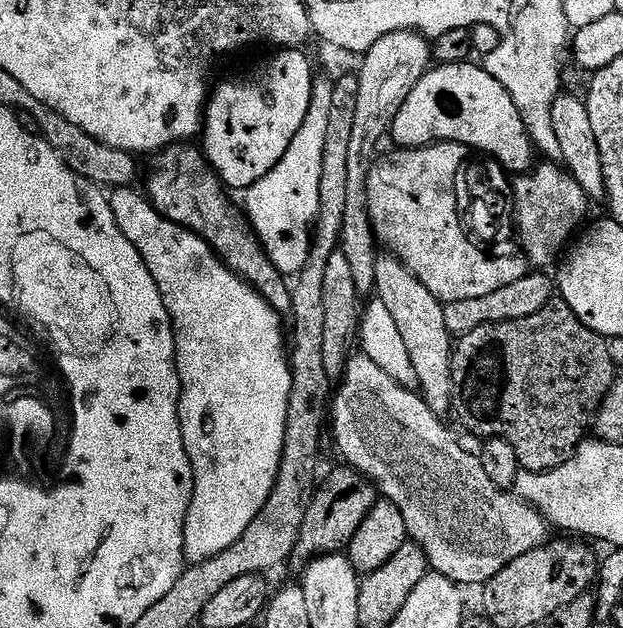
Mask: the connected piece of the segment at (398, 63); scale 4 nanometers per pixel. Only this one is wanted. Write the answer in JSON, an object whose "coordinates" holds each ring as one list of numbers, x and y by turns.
{"coordinates":[[395,31,386,33,370,50,363,52,358,70,358,109,354,113,354,130,350,136,350,158,346,188,346,217,340,234,339,250,346,253,354,285,360,297,371,296,376,289,376,261,378,240,372,233,372,222,368,216,368,175,377,158,380,138,392,130,398,109,410,97,414,85,433,66,432,43,417,31]]}

